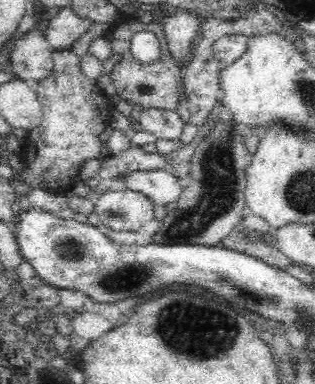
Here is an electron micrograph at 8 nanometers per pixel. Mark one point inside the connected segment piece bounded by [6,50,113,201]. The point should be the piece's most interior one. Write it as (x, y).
(74, 113)

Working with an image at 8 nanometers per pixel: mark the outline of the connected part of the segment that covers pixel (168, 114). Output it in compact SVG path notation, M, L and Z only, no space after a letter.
M144 108L140 116L142 129L157 140L181 139L185 124L176 111Z

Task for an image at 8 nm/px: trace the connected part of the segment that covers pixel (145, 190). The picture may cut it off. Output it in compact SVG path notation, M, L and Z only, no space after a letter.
M165 170L140 171L125 176L126 189L146 195L154 205L165 207L177 203L186 186L180 177Z

